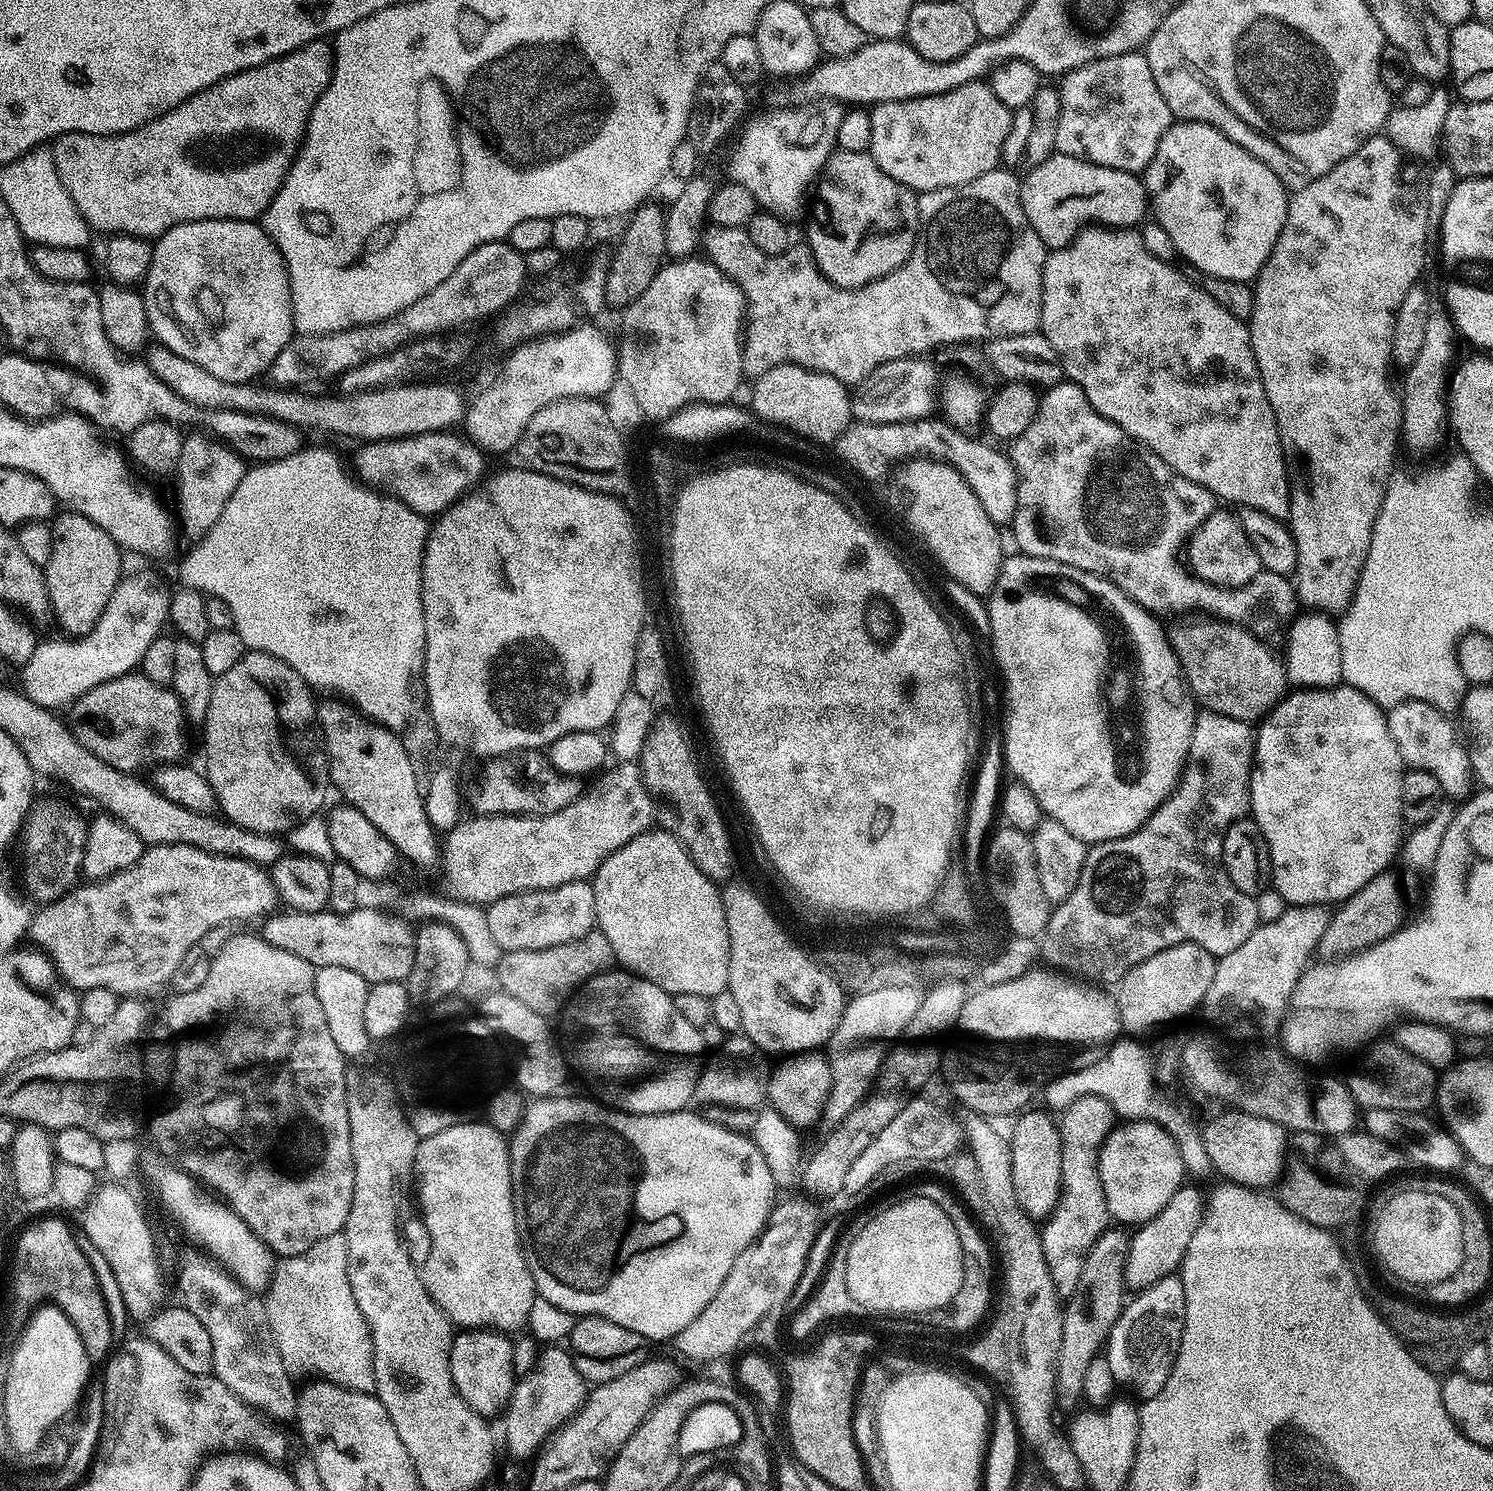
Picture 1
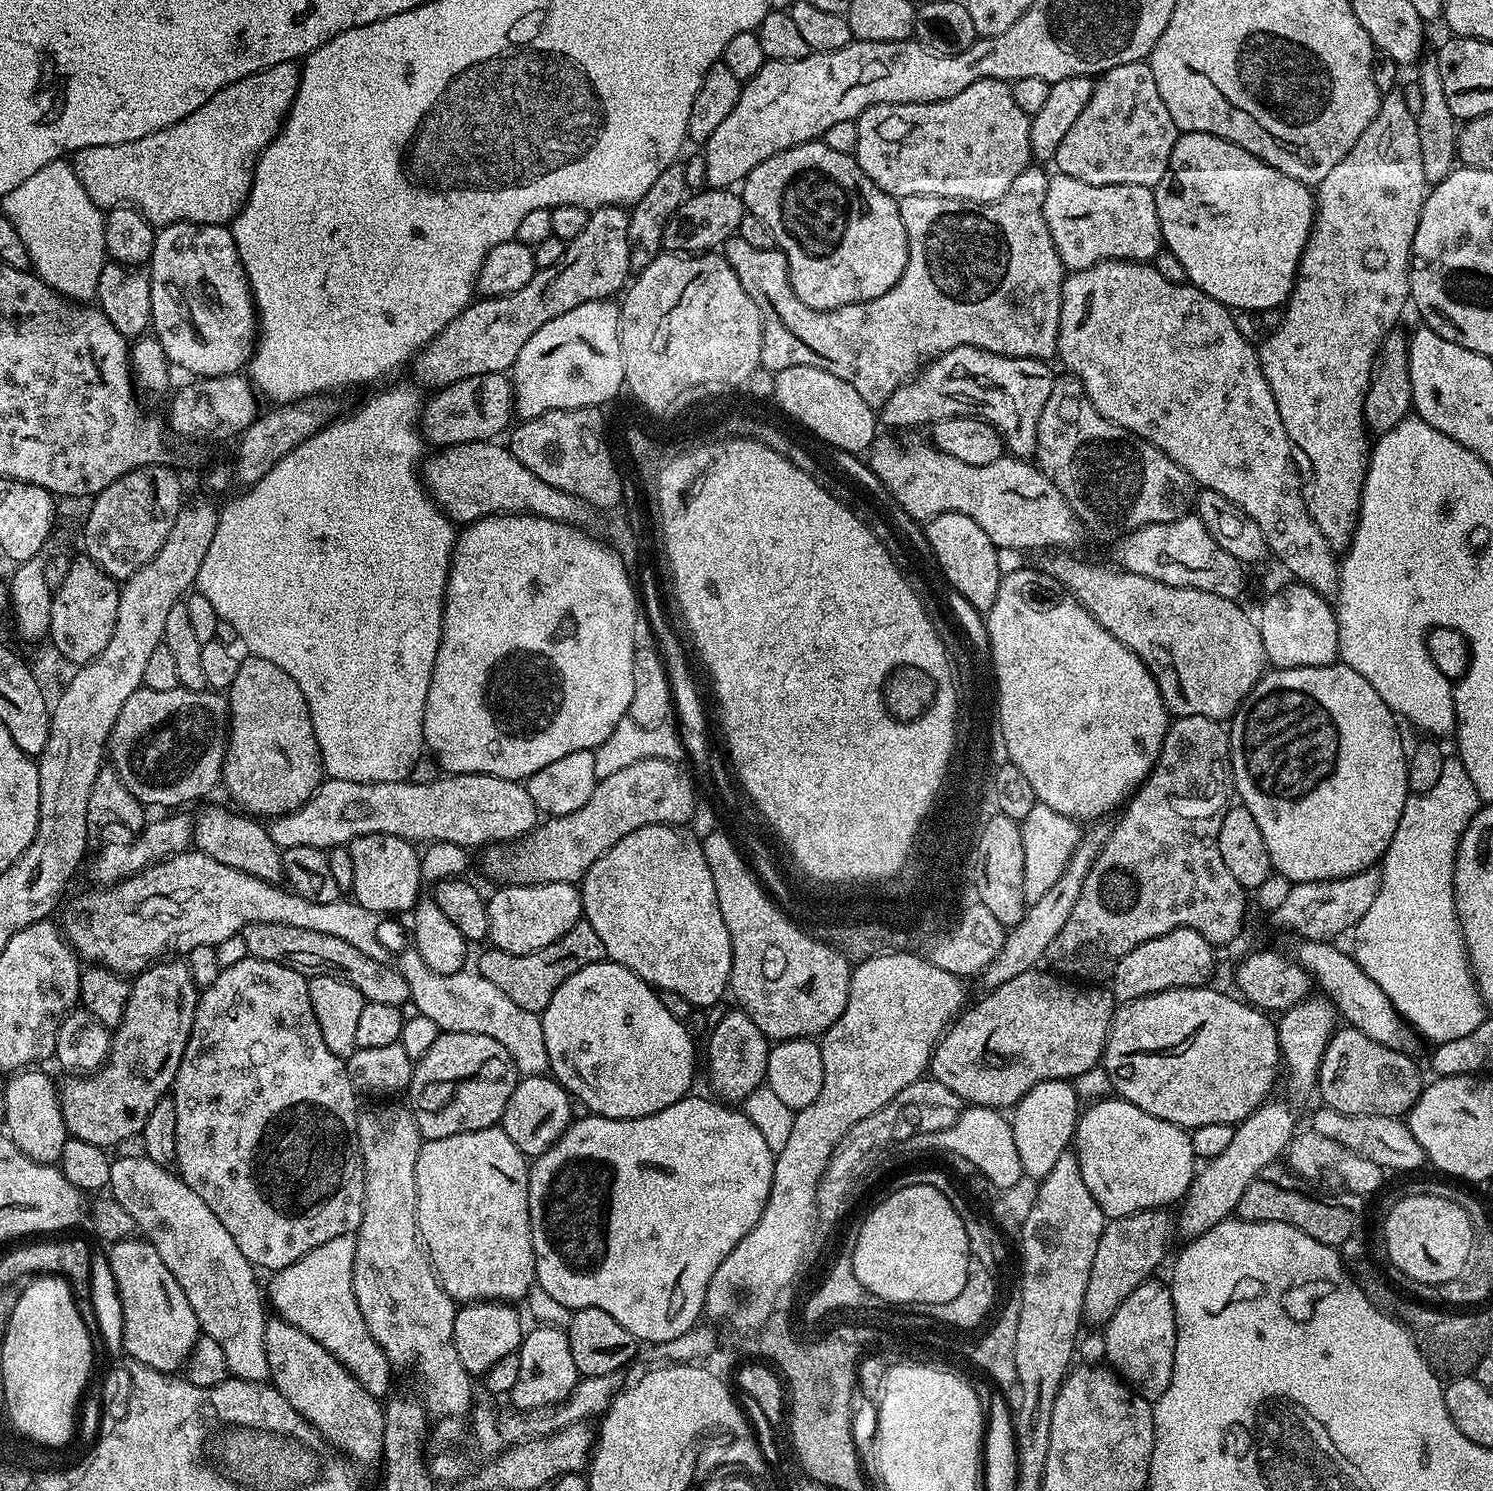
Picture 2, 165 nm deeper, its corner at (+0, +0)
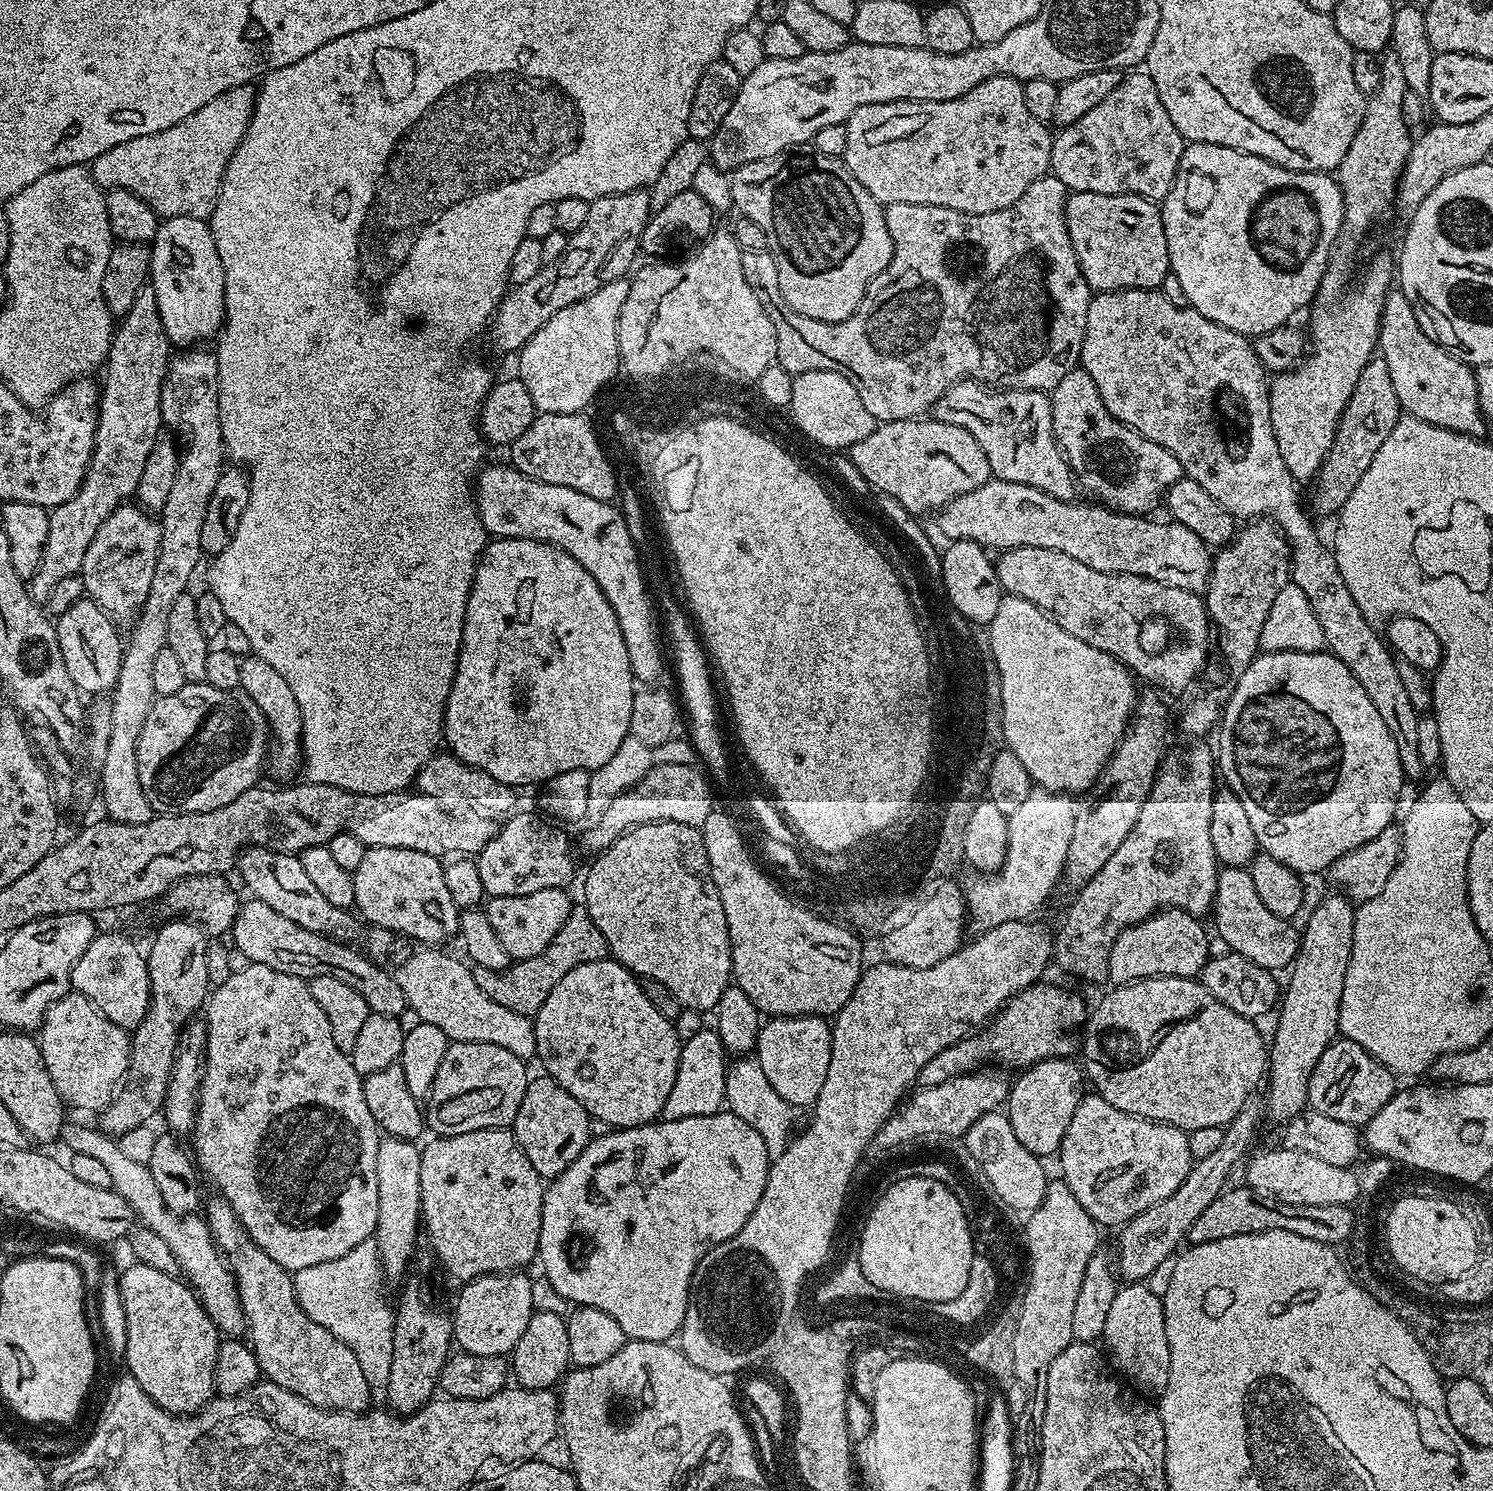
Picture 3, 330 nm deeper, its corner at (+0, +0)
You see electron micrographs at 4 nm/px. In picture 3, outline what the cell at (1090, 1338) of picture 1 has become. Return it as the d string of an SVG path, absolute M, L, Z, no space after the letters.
M1254 1094L1246 1098L1242 1110L1238 1110L1238 1114L1224 1128L1222 1146L1218 1146L1214 1154L1195 1161L1182 1186L1178 1186L1178 1190L1170 1194L1170 1198L1162 1198L1162 1202L1150 1206L1150 1210L1142 1210L1142 1214L1138 1214L1119 1229L1120 1237L1116 1240L1114 1268L1123 1281L1127 1283L1145 1281L1149 1279L1150 1274L1173 1259L1174 1253L1181 1247L1179 1244L1185 1243L1190 1226L1194 1226L1194 1218L1198 1218L1198 1214L1202 1214L1202 1210L1206 1210L1206 1206L1210 1206L1210 1202L1214 1202L1214 1198L1225 1191L1224 1179L1227 1178L1228 1171L1231 1170L1232 1164L1238 1163L1243 1158L1256 1136L1260 1119L1263 1121L1265 1116L1266 1108L1261 1097L1259 1100L1259 1095Z

